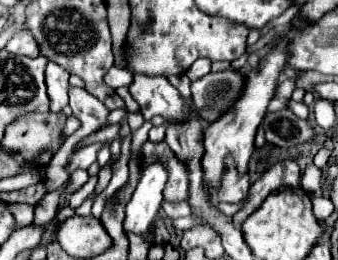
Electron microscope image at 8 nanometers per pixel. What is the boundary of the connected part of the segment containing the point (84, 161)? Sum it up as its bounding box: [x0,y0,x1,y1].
[67,143,109,173]

